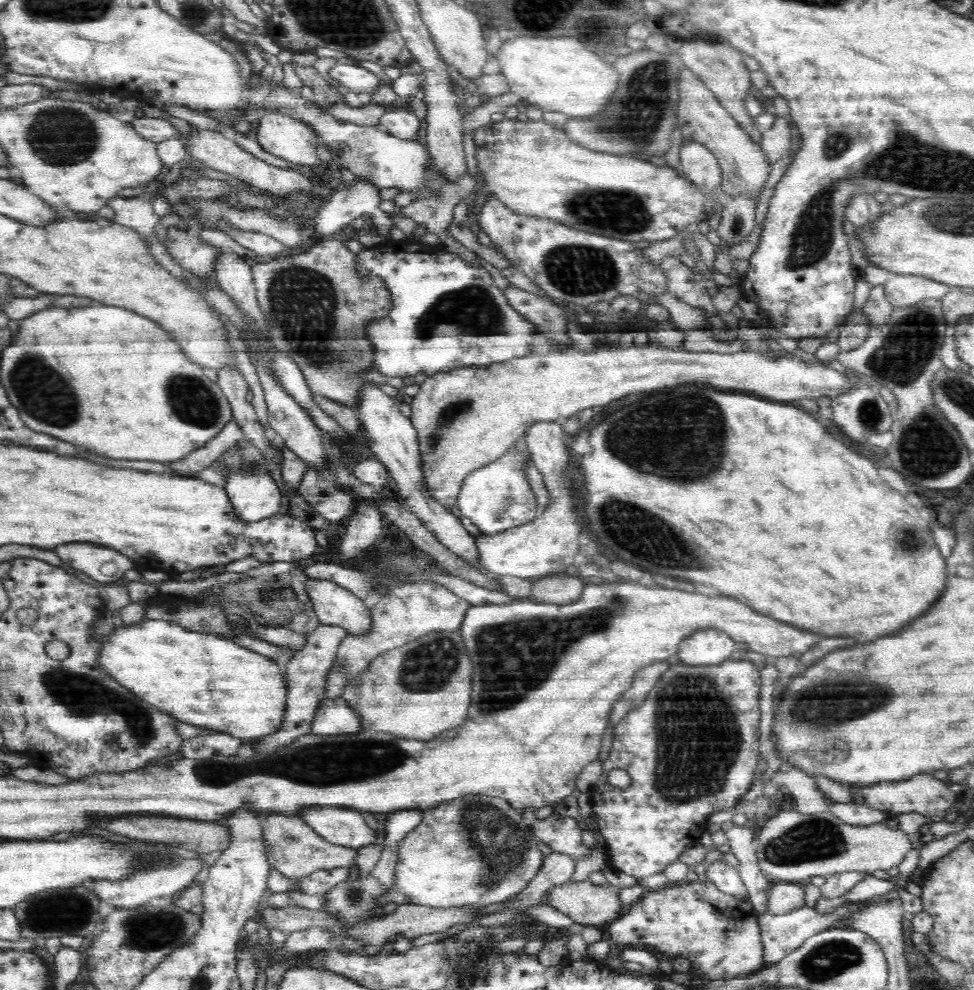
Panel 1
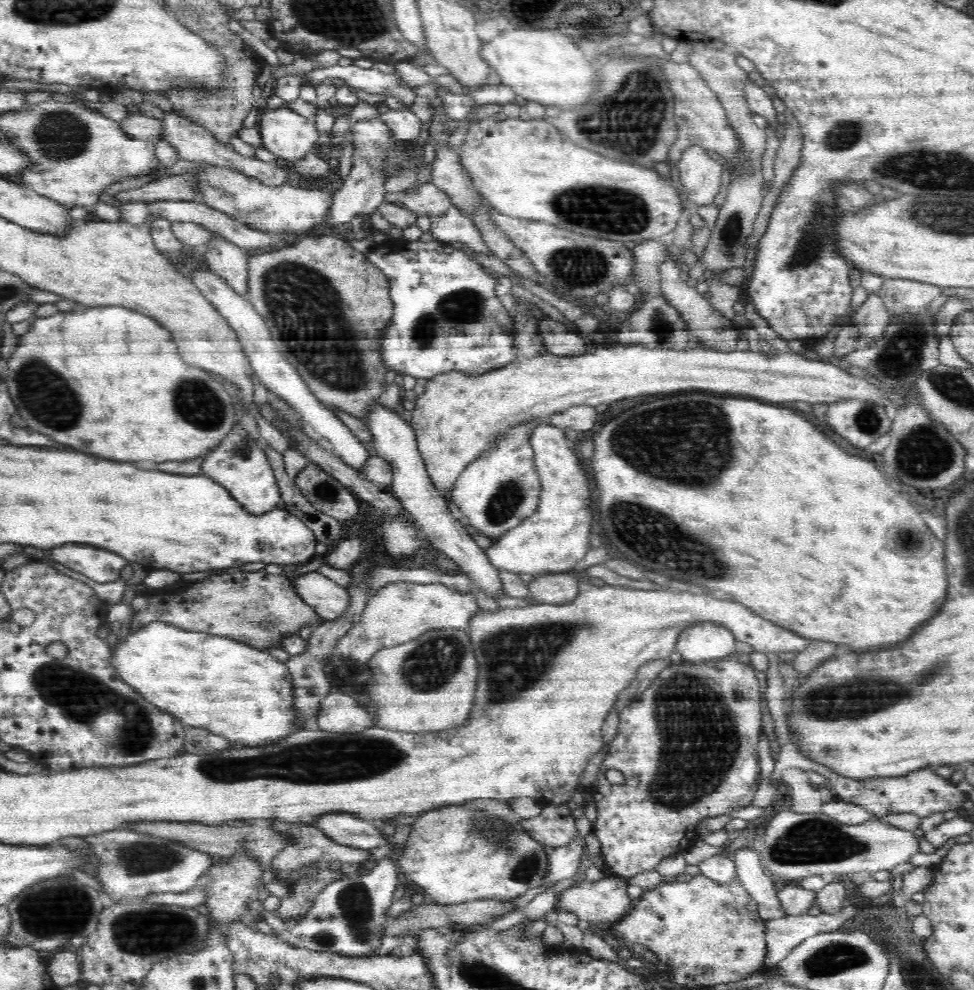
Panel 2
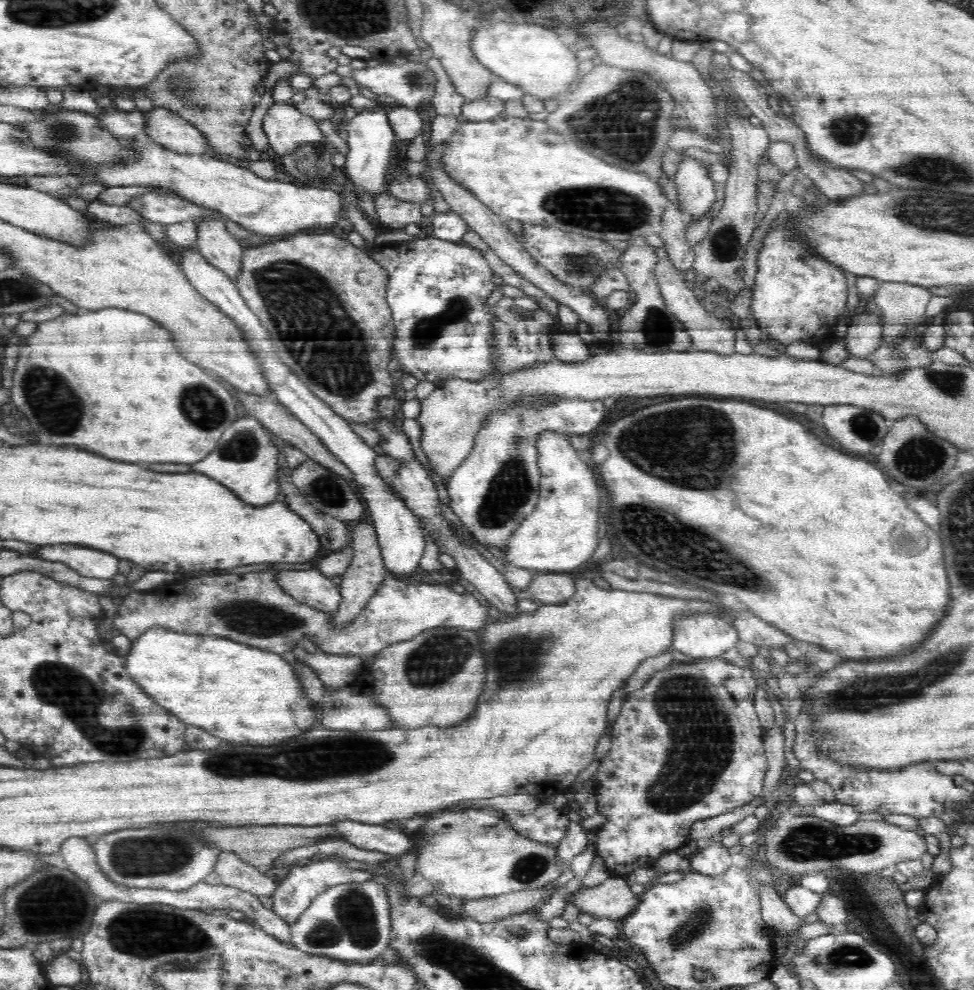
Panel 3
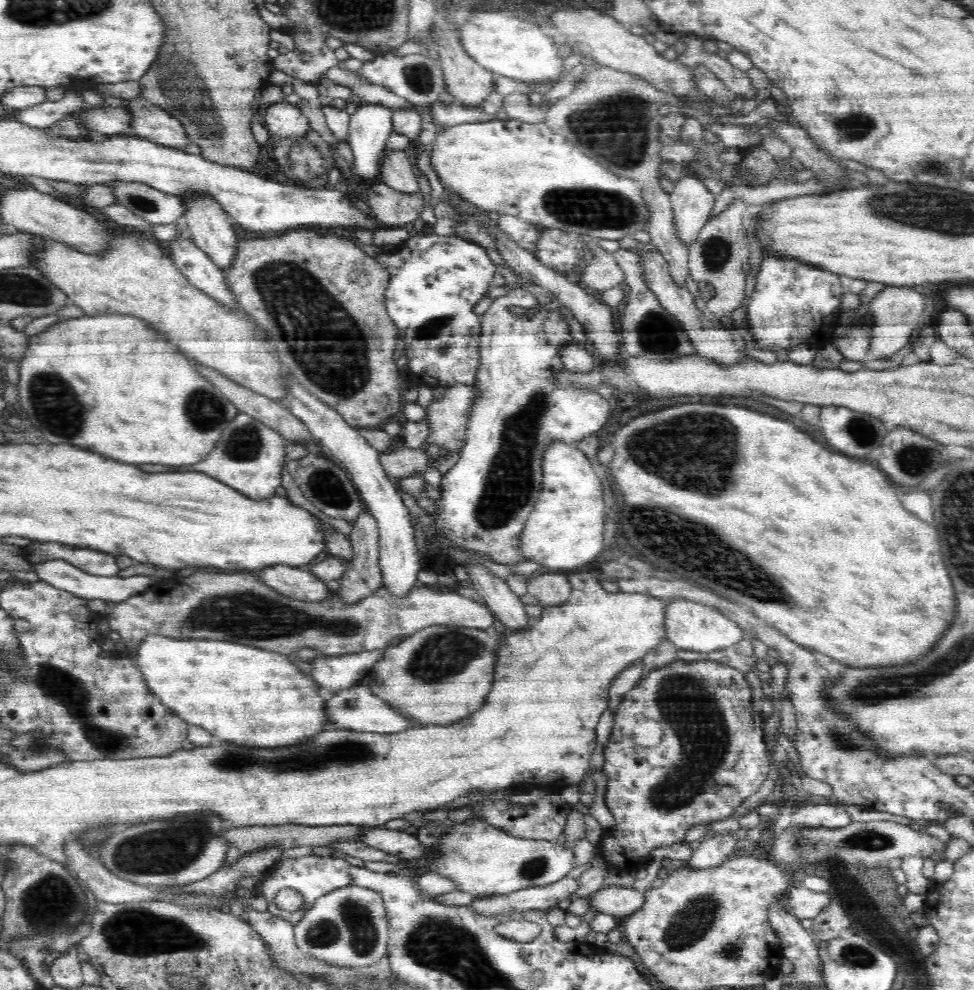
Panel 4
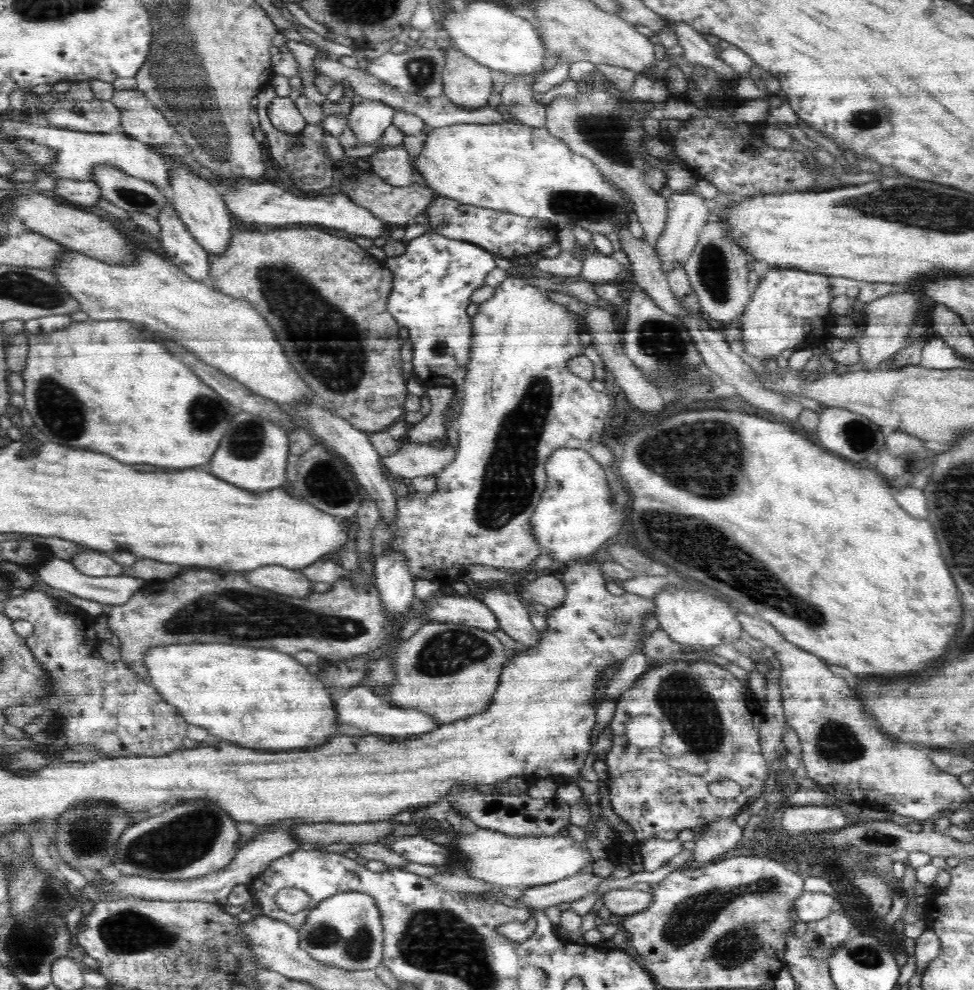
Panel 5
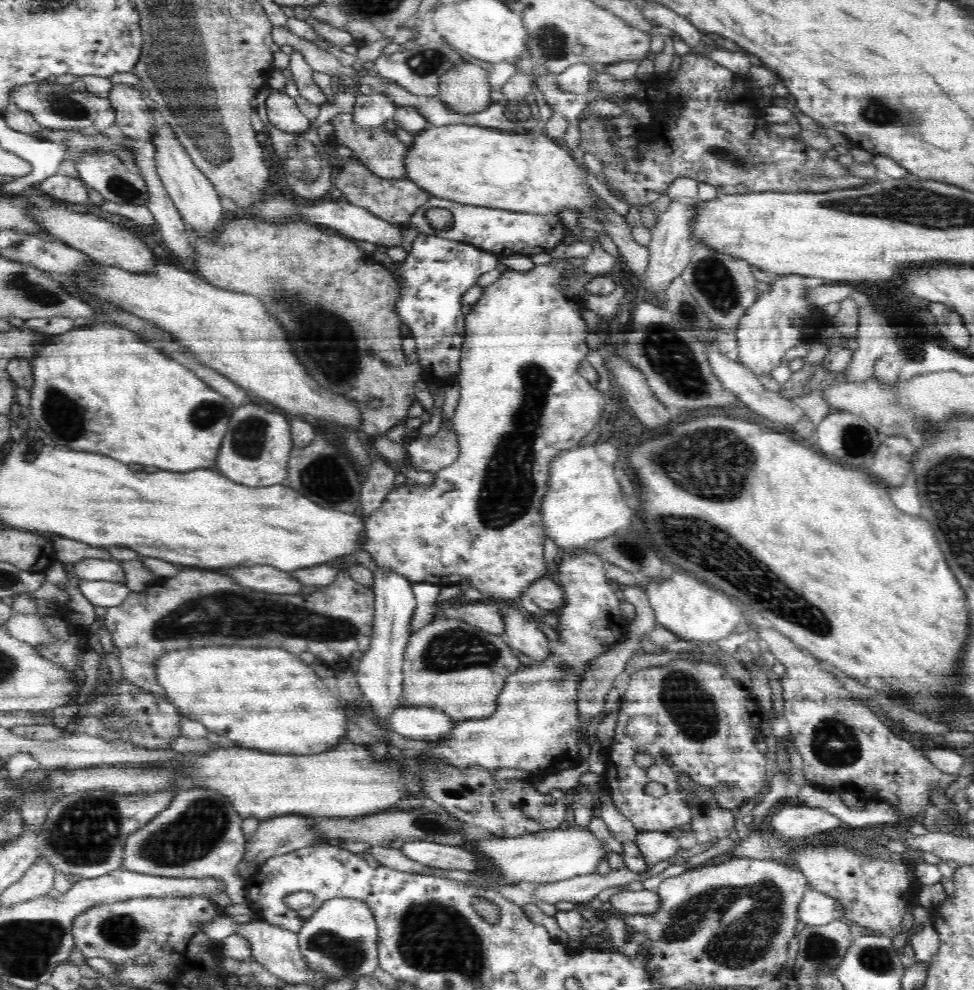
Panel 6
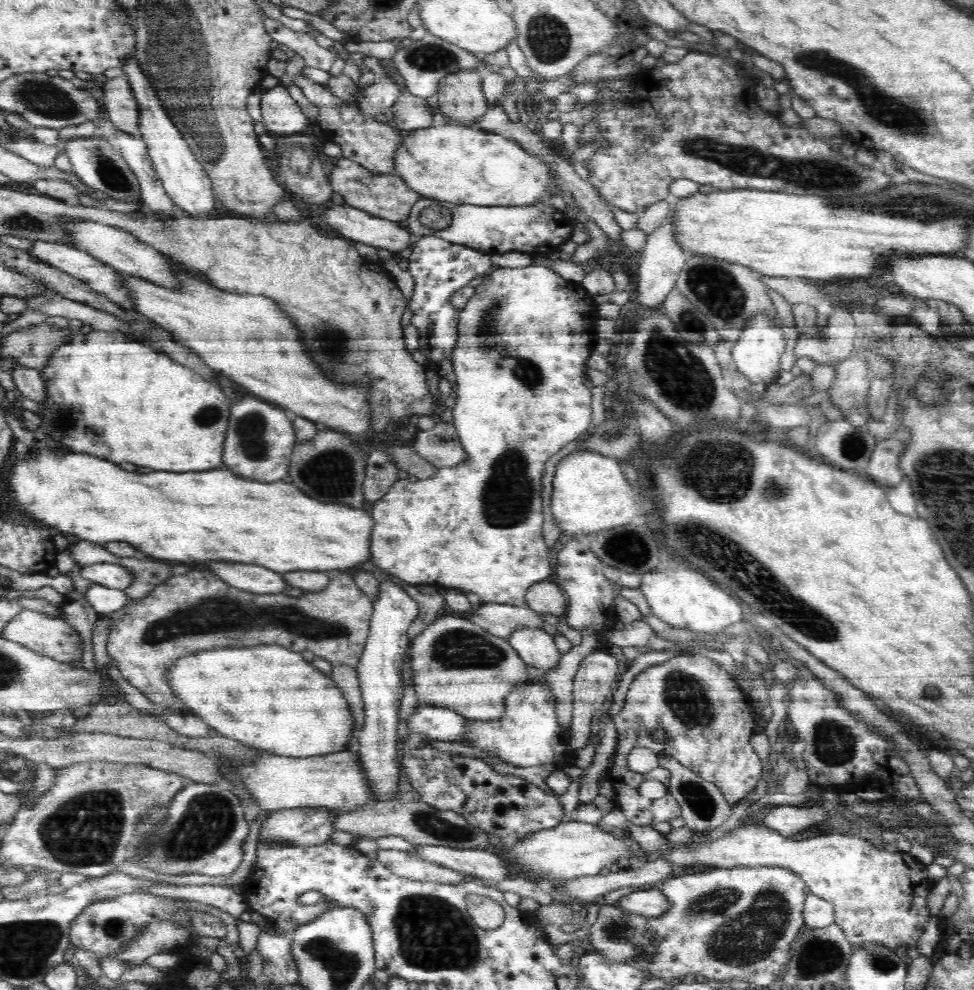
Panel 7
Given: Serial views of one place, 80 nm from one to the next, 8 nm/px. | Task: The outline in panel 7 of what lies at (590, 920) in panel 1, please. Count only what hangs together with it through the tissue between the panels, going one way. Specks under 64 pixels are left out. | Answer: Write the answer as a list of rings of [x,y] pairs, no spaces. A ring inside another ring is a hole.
[[[658,887],[644,889],[628,894],[617,901],[616,906],[629,914],[638,914],[648,918],[658,918],[670,910],[670,903]]]

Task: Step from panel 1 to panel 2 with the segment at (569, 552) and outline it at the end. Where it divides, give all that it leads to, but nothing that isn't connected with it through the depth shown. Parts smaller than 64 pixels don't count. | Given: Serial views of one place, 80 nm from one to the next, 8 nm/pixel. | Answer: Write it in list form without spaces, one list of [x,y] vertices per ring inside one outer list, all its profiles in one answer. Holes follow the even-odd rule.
[[[541,425],[532,436],[532,446],[535,456],[535,466],[541,481],[541,491],[539,494],[539,505],[536,512],[523,520],[512,531],[501,536],[501,540],[495,544],[492,542],[490,548],[486,548],[485,554],[494,568],[506,570],[518,574],[534,574],[535,576],[544,573],[566,573],[572,570],[572,566],[584,558],[588,552],[588,536],[590,536],[590,524],[594,520],[592,512],[592,500],[590,496],[590,478],[584,476],[584,470],[576,456],[576,452],[568,446],[566,436],[562,429]]]

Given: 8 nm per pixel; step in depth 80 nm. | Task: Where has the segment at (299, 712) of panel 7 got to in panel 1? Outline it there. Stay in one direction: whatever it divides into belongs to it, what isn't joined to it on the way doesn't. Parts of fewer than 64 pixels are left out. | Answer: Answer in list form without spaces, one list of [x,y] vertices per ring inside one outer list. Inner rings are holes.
[[[142,619],[113,632],[101,642],[101,668],[176,721],[214,729],[250,744],[281,727],[288,695],[286,669],[270,657],[242,647],[232,638],[190,631],[165,620]]]

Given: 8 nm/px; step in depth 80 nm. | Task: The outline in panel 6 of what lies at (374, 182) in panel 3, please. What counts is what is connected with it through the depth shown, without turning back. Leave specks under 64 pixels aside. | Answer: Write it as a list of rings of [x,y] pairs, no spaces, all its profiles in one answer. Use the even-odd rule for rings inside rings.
[[[356,94],[354,105],[355,121],[362,127],[386,124],[392,118],[397,106],[385,94]]]

